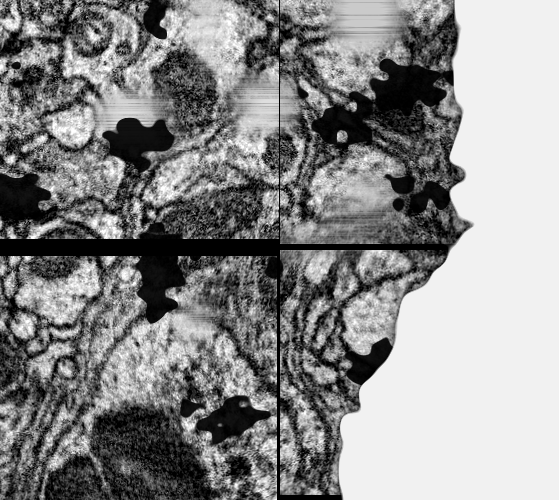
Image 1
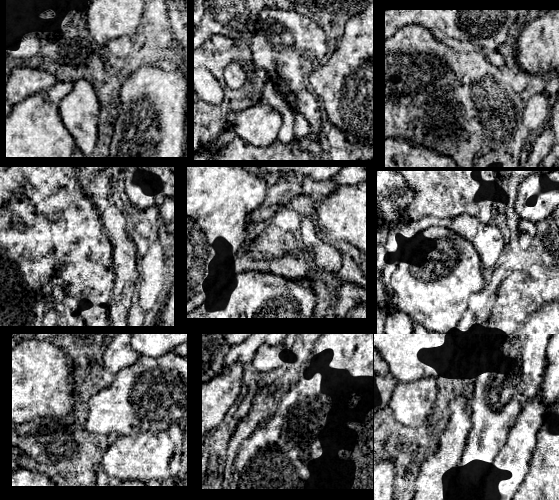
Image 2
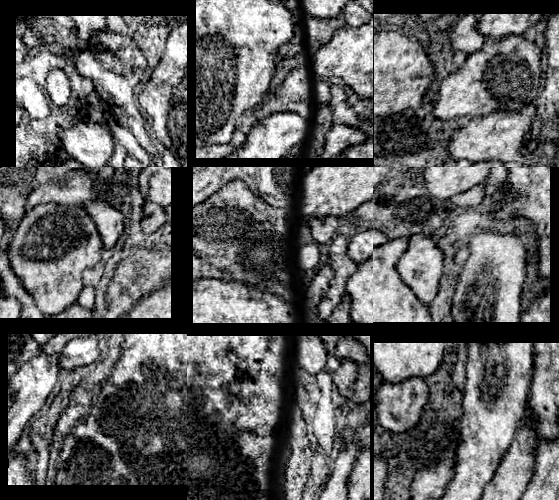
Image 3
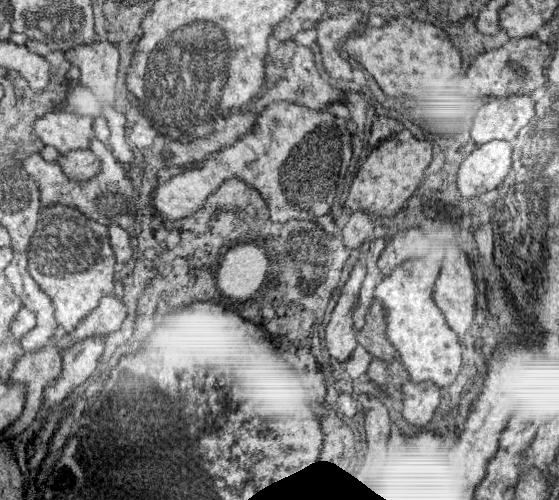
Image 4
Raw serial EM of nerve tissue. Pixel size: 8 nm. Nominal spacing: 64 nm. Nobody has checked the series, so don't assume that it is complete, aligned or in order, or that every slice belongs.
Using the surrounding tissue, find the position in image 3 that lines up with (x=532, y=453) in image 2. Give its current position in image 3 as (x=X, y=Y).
(x=537, y=458)

